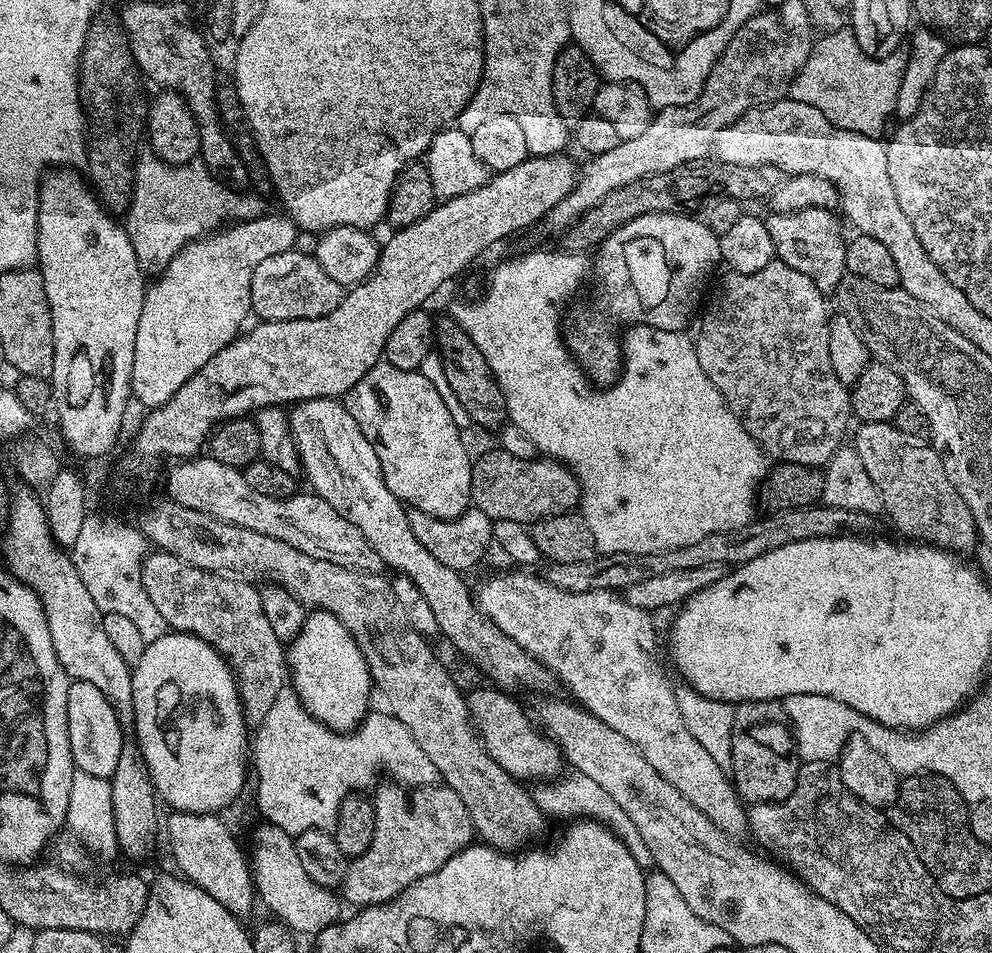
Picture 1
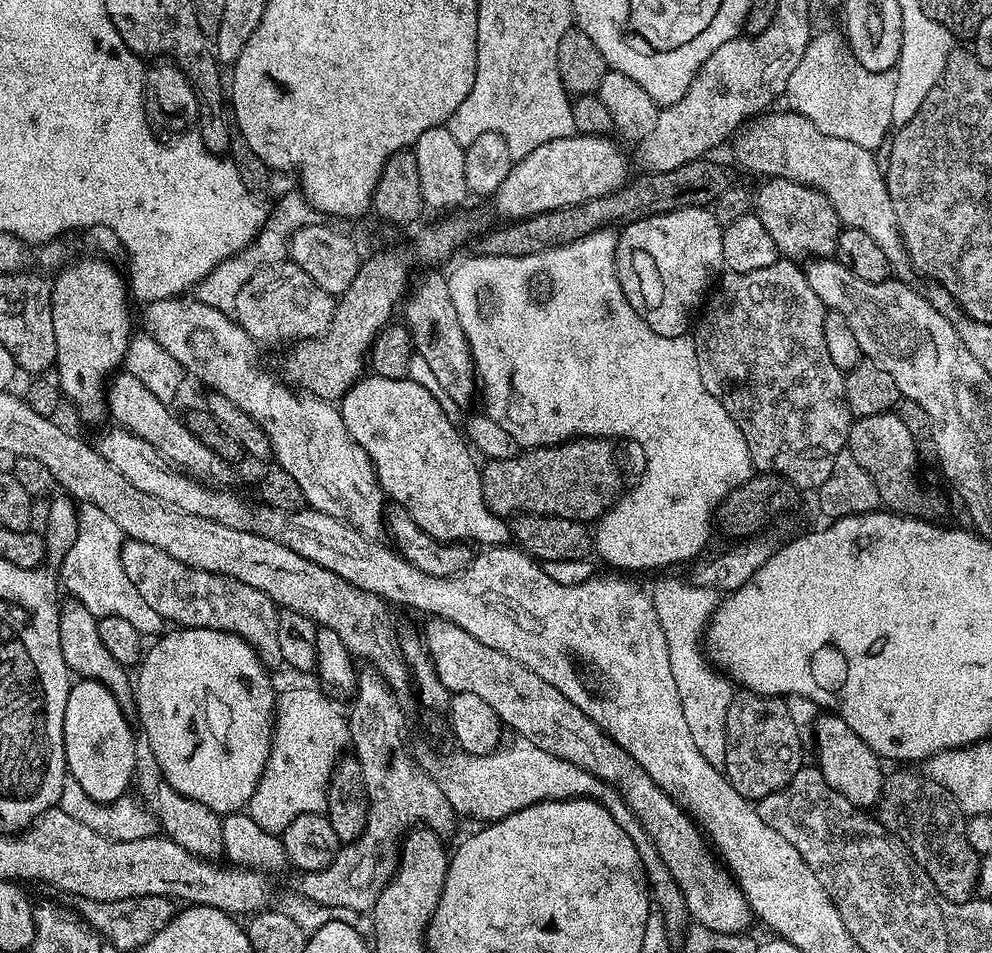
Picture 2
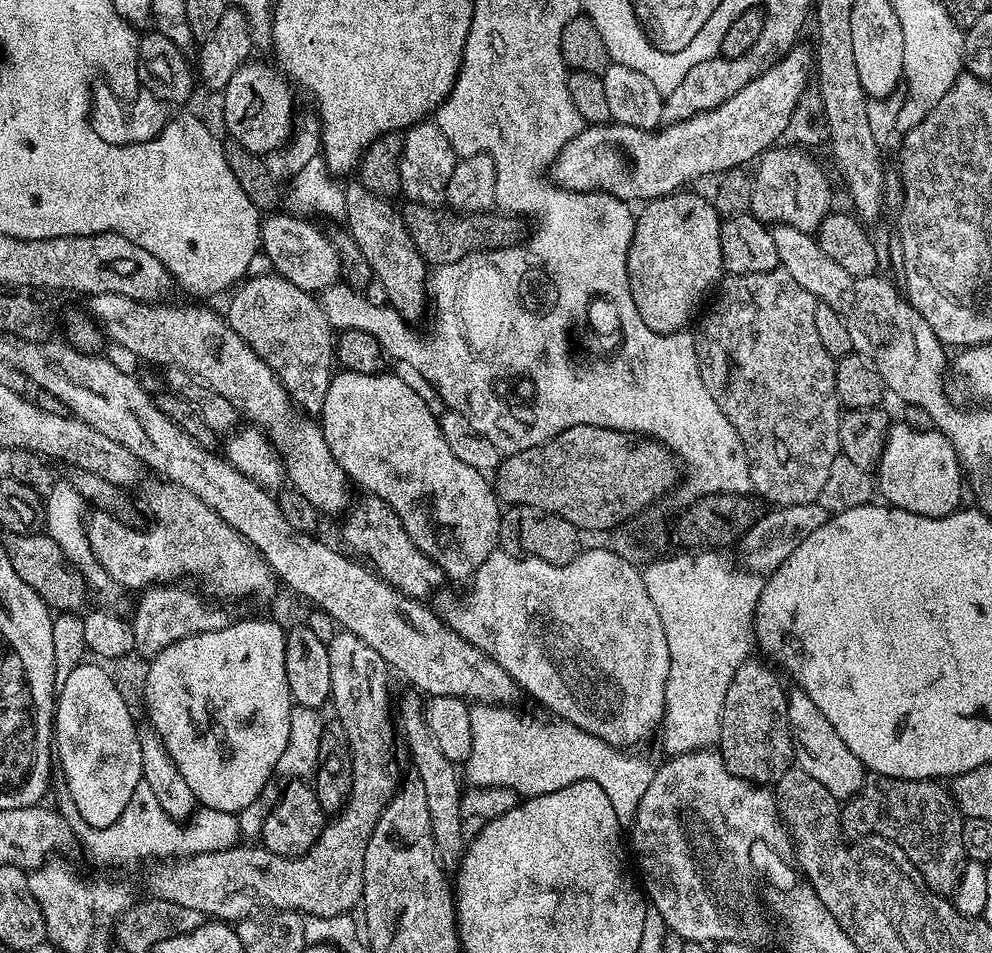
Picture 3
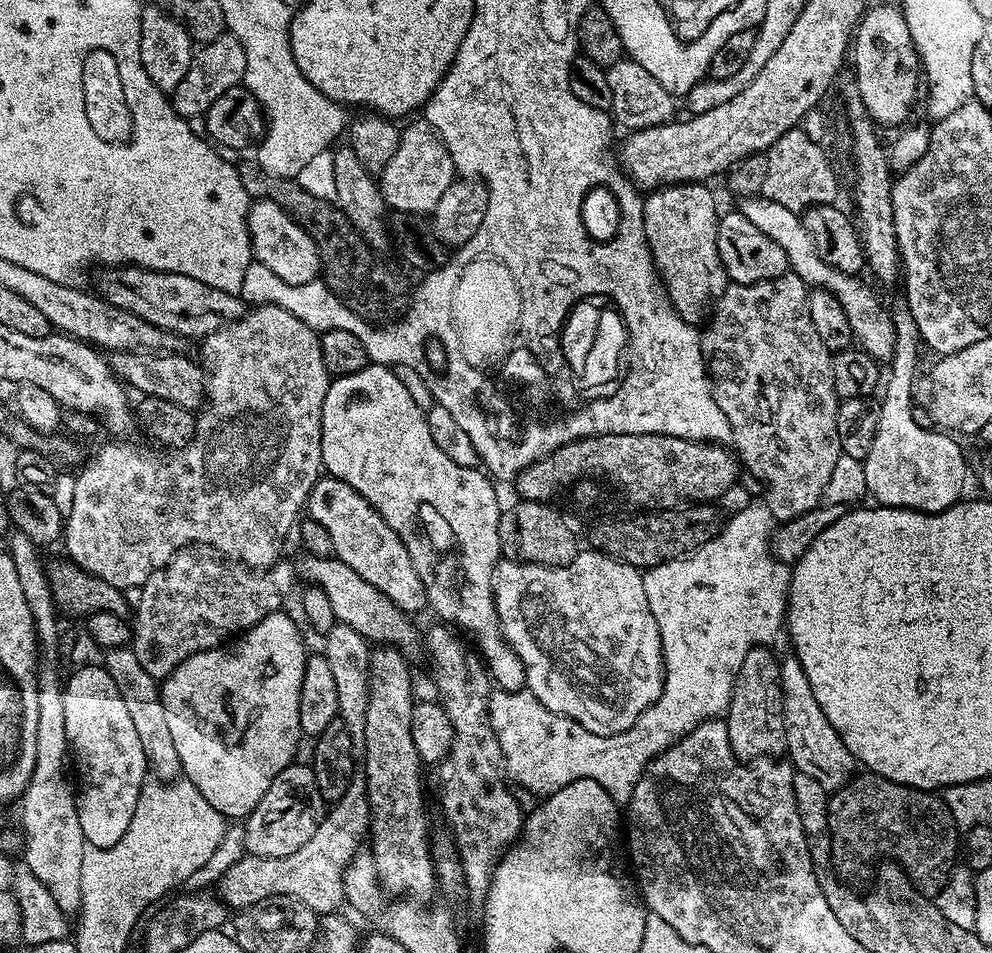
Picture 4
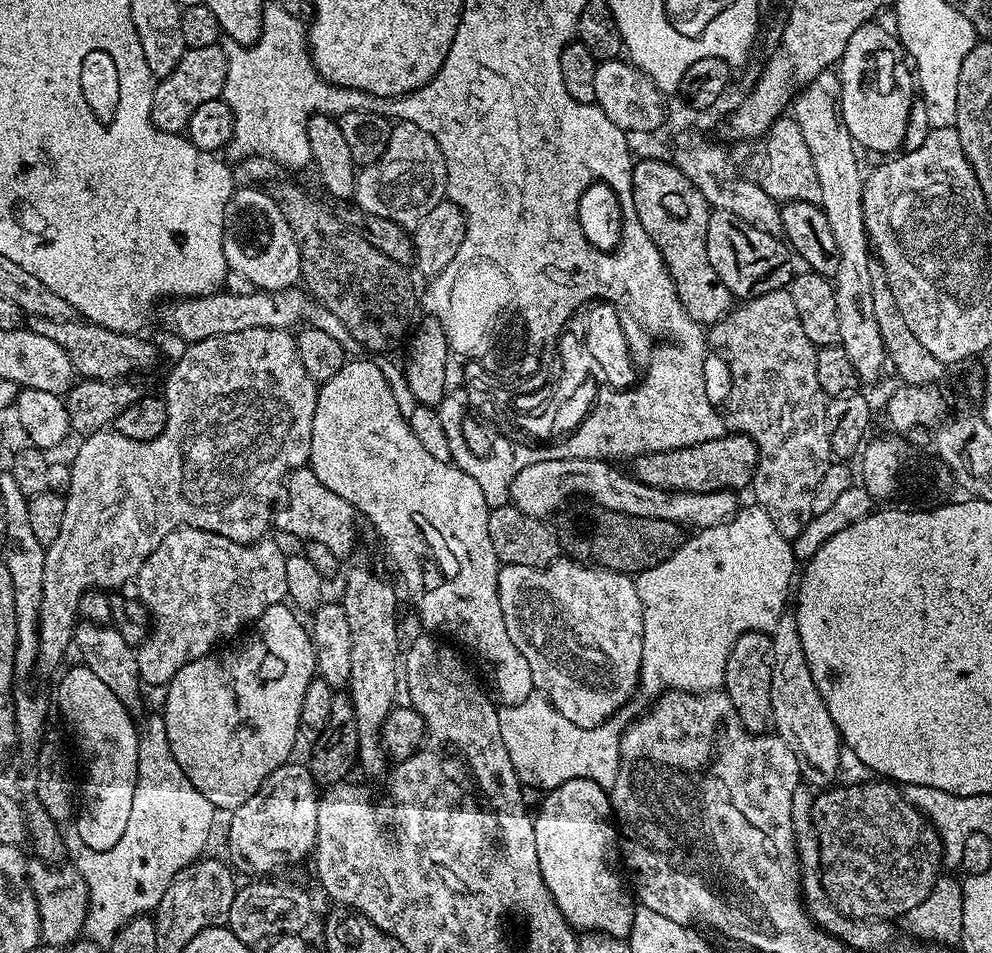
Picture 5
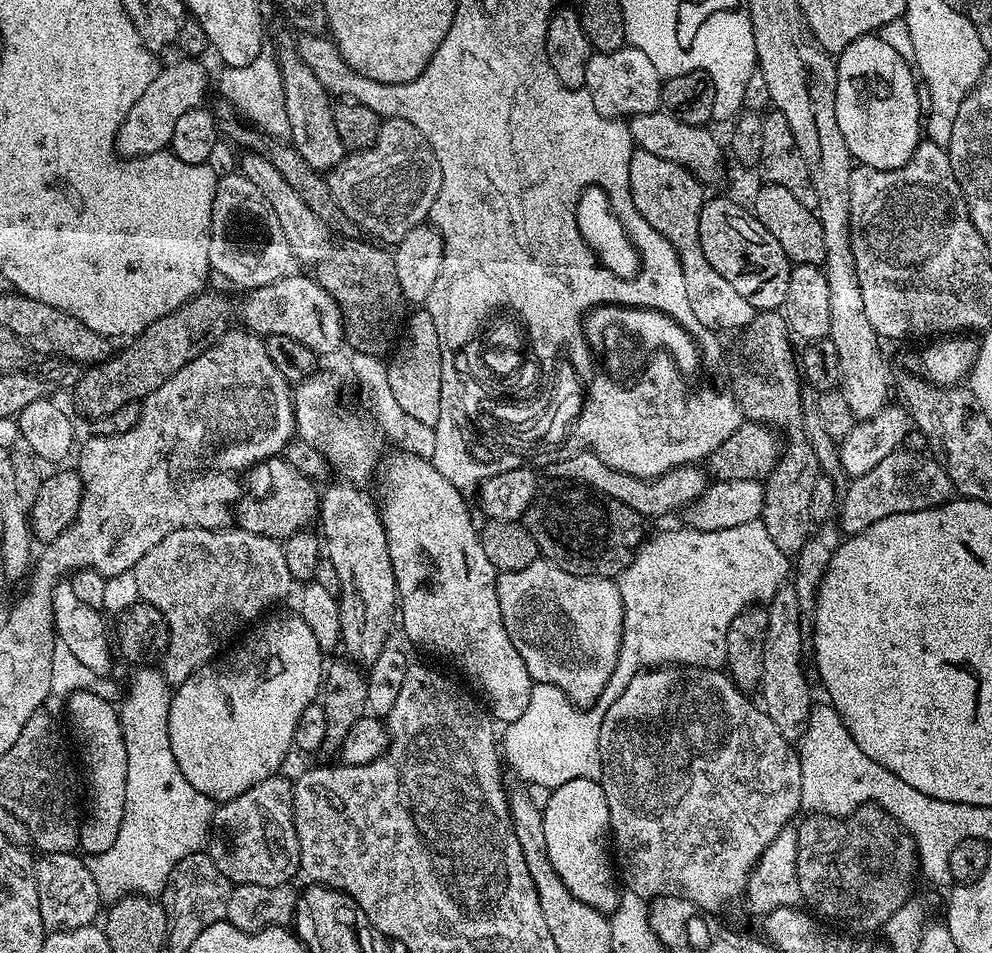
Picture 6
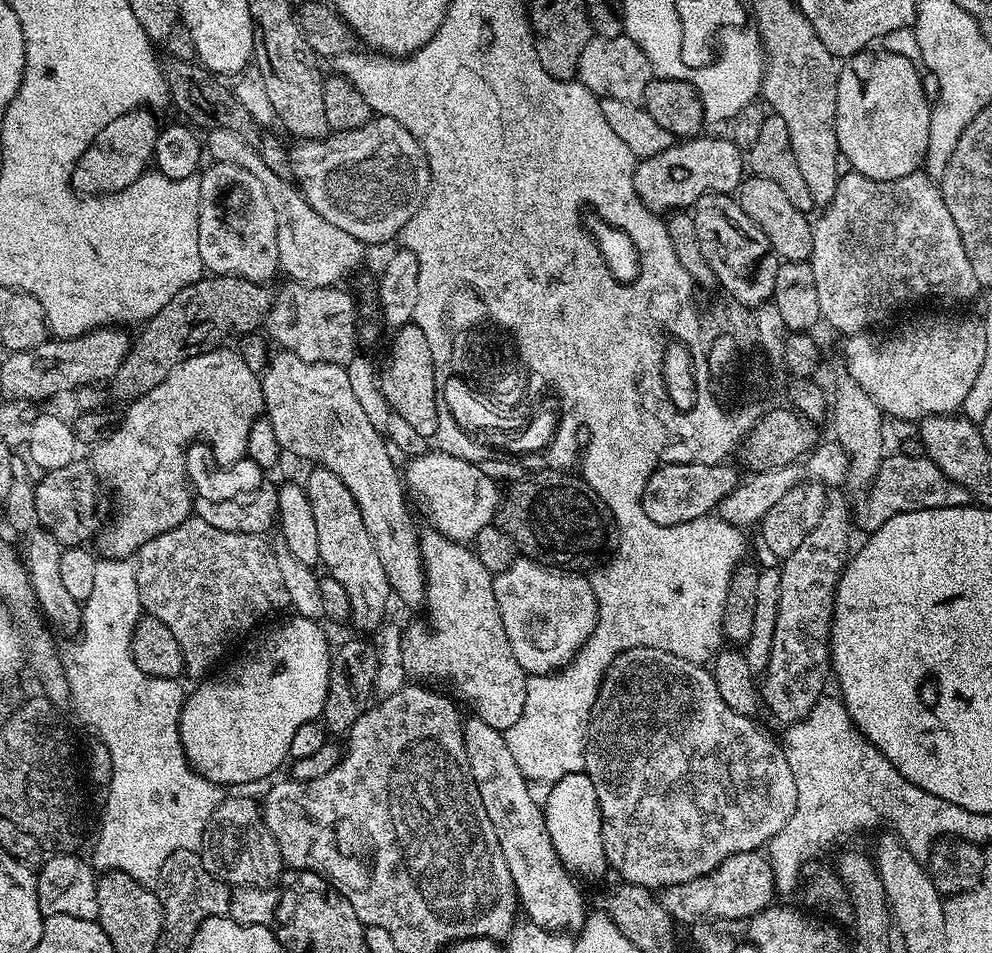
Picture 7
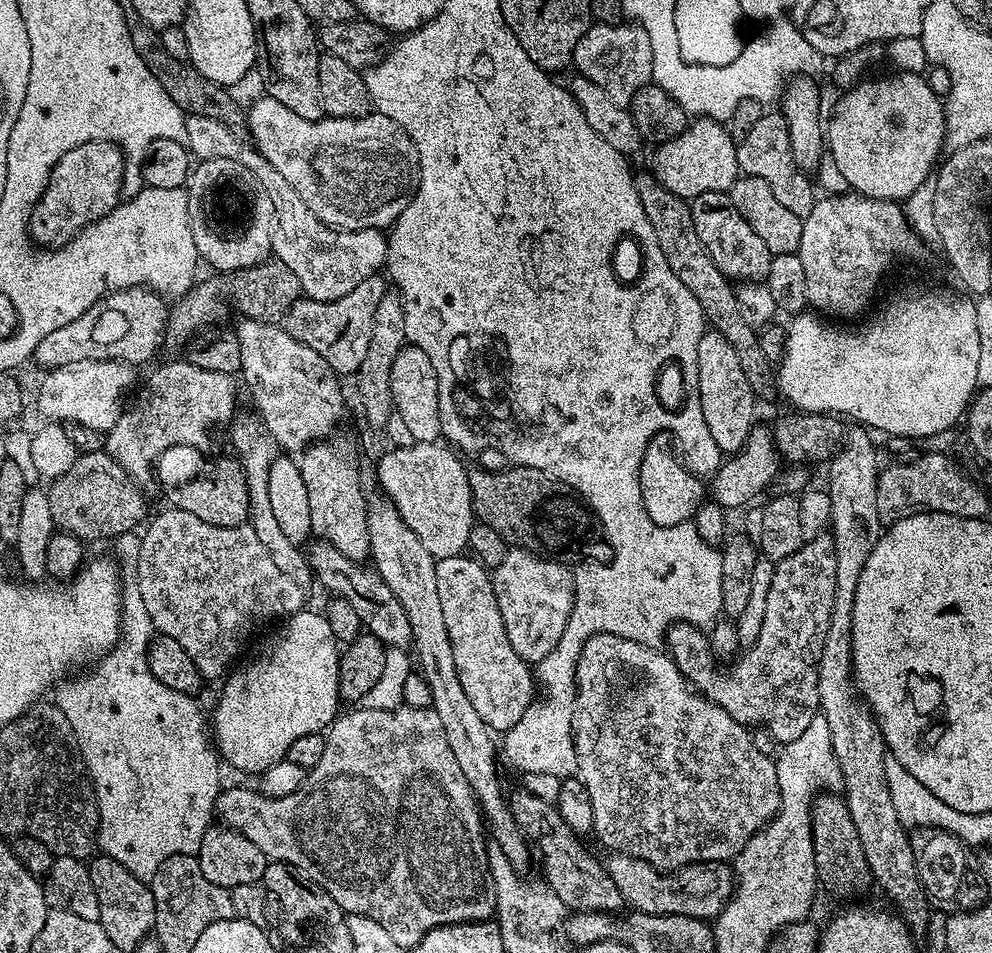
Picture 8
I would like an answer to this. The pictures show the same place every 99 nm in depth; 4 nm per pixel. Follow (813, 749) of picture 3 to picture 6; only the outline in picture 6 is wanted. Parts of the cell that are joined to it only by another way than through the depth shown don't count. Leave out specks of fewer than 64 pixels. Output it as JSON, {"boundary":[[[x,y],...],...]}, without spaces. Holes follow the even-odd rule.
{"boundary":[[[780,588],[774,598],[767,601],[768,625],[766,626],[766,650],[762,658],[762,678],[759,695],[764,695],[762,707],[778,726],[778,730],[789,742],[799,741],[804,735],[804,725],[812,717],[814,699],[808,689],[808,680],[804,677],[804,652],[806,656],[806,636],[800,633],[800,603],[795,588]]]}

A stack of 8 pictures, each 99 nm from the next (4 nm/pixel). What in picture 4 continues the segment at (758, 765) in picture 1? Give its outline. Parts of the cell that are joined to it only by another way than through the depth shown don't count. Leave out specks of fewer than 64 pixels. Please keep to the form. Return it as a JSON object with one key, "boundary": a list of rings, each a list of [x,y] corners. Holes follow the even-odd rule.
{"boundary":[[[768,646],[750,650],[750,654],[742,658],[742,666],[736,671],[736,681],[732,687],[732,697],[726,713],[726,723],[730,746],[734,754],[744,762],[772,758],[783,753],[786,748],[782,690],[780,689],[780,660],[771,652],[772,650]]]}

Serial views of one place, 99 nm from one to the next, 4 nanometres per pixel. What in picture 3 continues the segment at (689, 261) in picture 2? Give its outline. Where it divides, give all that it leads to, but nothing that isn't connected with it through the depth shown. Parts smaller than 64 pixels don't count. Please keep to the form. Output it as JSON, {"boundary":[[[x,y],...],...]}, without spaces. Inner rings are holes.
{"boundary":[[[681,190],[671,196],[649,200],[636,216],[634,238],[628,251],[628,285],[638,306],[638,314],[642,314],[646,326],[657,330],[687,329],[692,307],[702,303],[704,295],[708,291],[711,293],[725,275],[720,241],[722,217],[709,197],[707,200],[692,191],[696,190]]]}

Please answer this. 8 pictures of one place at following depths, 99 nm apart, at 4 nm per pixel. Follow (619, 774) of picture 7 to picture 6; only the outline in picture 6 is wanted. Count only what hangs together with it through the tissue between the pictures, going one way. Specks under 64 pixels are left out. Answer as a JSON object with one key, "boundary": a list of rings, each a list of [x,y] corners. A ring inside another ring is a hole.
{"boundary":[[[657,666],[651,670],[637,672],[636,676],[622,690],[622,694],[614,703],[611,711],[636,712],[633,716],[624,716],[612,728],[611,715],[600,719],[600,778],[598,783],[604,787],[606,806],[610,810],[611,839],[614,841],[614,860],[618,865],[619,875],[626,885],[627,891],[645,898],[658,896],[677,896],[696,904],[697,909],[719,913],[719,908],[727,906],[731,900],[745,895],[748,887],[748,876],[756,861],[778,838],[778,830],[793,823],[795,812],[801,811],[802,770],[800,769],[800,753],[774,726],[763,707],[751,704],[749,697],[736,687],[727,671],[715,668],[690,668],[687,666]]]}

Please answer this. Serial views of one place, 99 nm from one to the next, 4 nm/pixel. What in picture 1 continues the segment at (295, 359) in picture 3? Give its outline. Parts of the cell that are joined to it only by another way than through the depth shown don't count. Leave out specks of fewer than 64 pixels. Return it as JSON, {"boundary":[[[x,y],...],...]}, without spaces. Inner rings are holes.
{"boundary":[[[299,250],[277,254],[261,262],[254,270],[250,284],[252,309],[260,320],[301,320],[302,318],[322,318],[342,302],[346,294],[345,285],[334,282],[326,270],[317,262],[315,255]]]}

